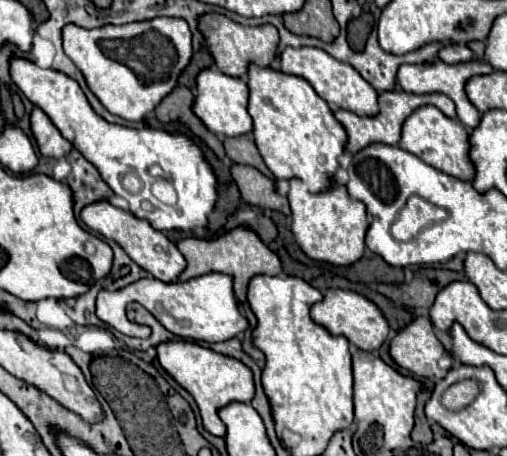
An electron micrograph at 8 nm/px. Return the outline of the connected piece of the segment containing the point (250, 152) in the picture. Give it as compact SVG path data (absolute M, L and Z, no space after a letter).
M243 135L243 139L225 139L225 151L227 151L227 157L231 159L231 163L239 163L239 165L251 165L255 169L259 169L263 175L267 175L269 179L275 181L277 189L281 195L287 195L287 181L277 181L273 177L273 173L267 169L267 165L263 163L259 151L257 151L257 145L253 141L251 135Z

